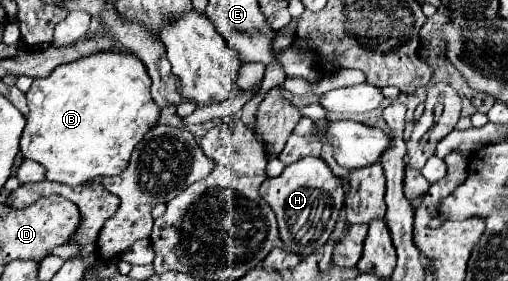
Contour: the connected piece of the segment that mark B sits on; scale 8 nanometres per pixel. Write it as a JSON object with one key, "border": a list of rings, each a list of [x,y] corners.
{"border":[[[100,51],[96,55],[82,57],[80,61],[58,65],[50,77],[34,79],[26,93],[30,117],[20,139],[22,155],[44,165],[48,181],[66,185],[122,173],[128,167],[132,149],[160,119],[160,107],[152,101],[150,85],[152,79],[148,77],[144,63],[130,51]]]}

